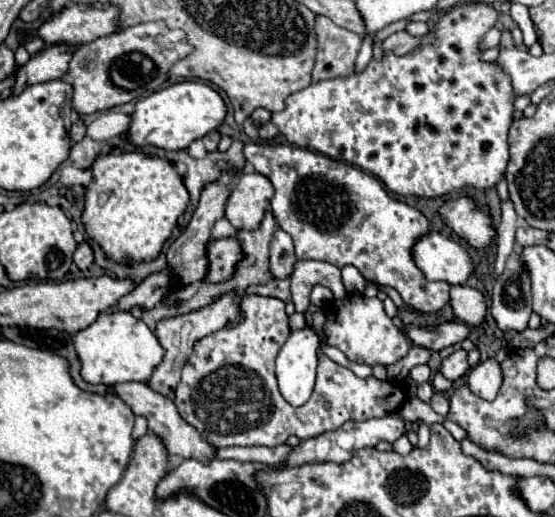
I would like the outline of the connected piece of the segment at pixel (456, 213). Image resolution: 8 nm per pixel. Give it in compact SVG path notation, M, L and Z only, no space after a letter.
M458 197L456 201L444 203L440 215L446 219L448 227L452 227L476 249L486 249L496 239L496 231L492 229L488 211L476 209L470 197Z

